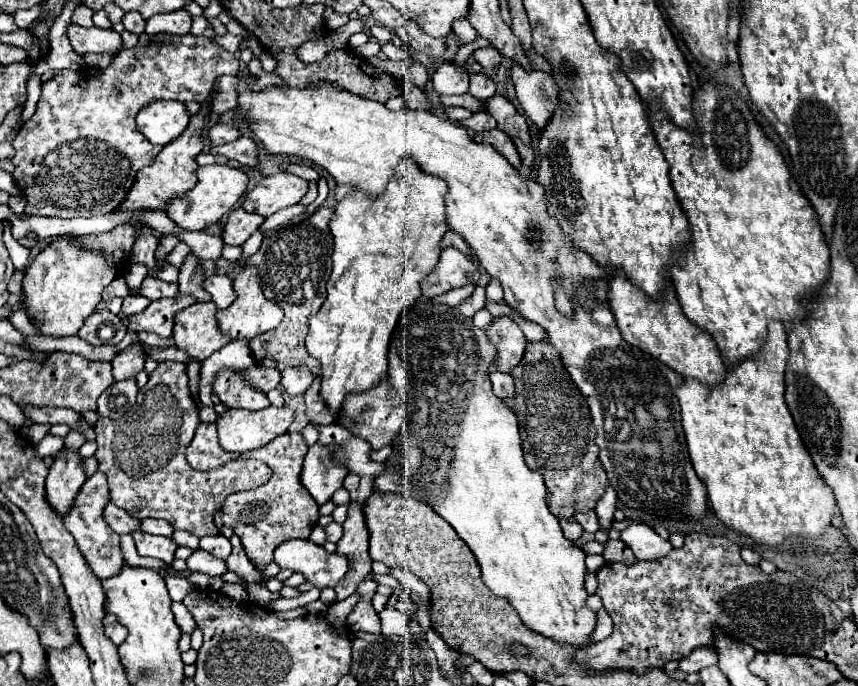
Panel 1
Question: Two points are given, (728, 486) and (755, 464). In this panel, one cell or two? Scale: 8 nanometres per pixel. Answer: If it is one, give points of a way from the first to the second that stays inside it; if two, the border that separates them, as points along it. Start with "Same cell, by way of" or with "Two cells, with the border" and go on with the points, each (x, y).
Same cell, by way of (730, 492), (738, 486)

